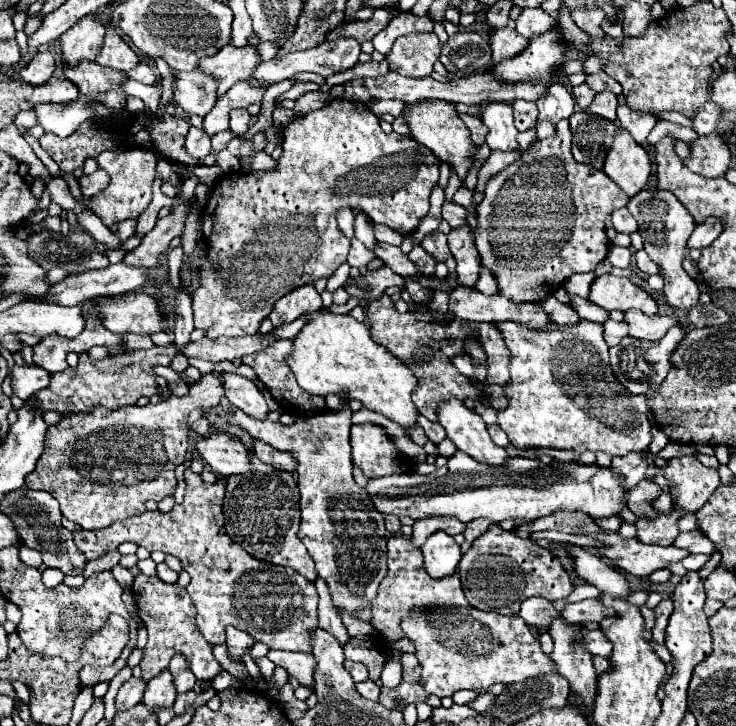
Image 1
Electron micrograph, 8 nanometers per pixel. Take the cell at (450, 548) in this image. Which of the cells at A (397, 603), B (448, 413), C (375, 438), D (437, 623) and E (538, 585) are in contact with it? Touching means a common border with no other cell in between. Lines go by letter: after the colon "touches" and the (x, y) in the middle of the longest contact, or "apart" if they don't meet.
A: touches (427, 572)
B: apart
C: apart
D: apart
E: touches (458, 563)

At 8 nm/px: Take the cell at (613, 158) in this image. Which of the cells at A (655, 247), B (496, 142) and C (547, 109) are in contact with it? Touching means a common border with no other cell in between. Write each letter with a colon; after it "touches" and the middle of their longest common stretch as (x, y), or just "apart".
A: touches (639, 191)
B: apart
C: apart

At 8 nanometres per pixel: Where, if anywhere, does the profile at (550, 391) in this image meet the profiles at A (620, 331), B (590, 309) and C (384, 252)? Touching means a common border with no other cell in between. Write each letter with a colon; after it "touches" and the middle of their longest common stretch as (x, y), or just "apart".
A: touches (603, 336)
B: touches (591, 320)
C: apart

